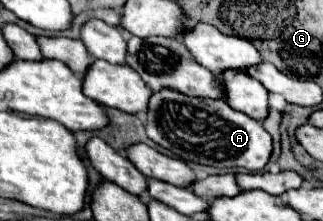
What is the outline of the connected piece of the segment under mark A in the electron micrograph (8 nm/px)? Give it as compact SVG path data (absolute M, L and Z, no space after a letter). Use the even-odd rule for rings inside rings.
M165 88L151 94L143 124L153 142L187 162L215 168L247 168L255 172L267 164L271 154L271 136L261 122L233 110L225 100L189 98L177 94L177 90Z

